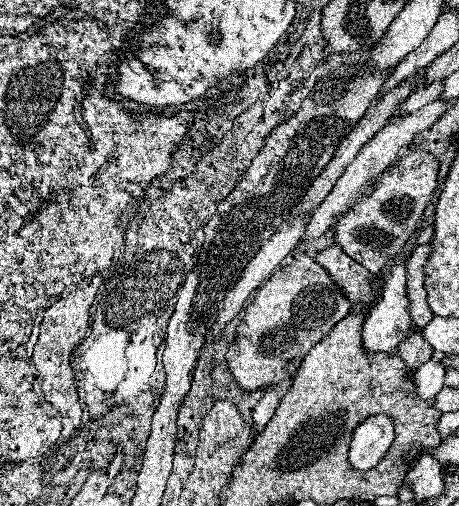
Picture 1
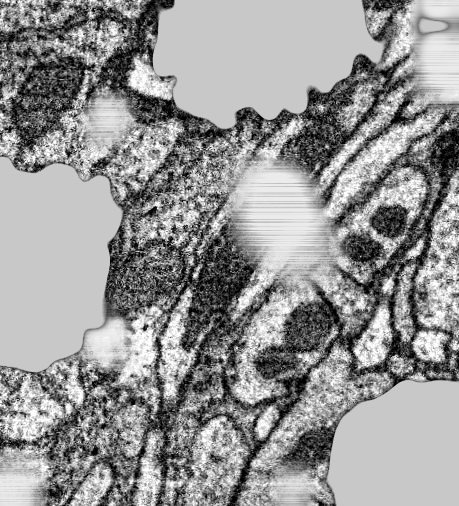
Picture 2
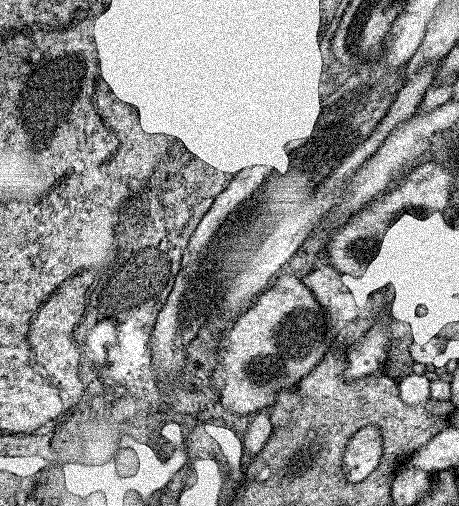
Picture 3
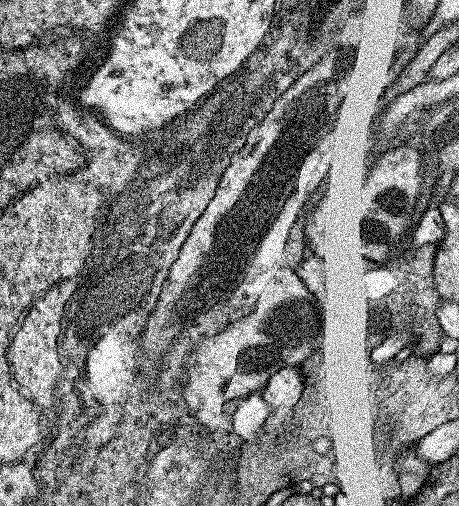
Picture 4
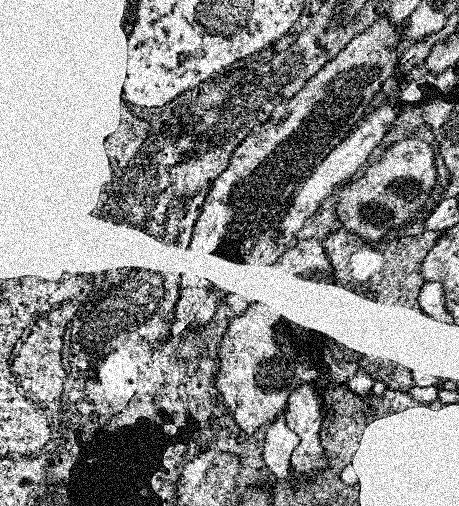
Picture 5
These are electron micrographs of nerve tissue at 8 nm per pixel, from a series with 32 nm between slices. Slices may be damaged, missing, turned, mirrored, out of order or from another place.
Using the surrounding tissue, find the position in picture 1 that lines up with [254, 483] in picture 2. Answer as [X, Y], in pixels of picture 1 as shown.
[251, 478]

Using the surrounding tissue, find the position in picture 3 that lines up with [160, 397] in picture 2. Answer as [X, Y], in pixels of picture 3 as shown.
[156, 394]

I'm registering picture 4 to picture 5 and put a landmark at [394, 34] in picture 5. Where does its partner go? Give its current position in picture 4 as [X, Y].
[422, 15]

